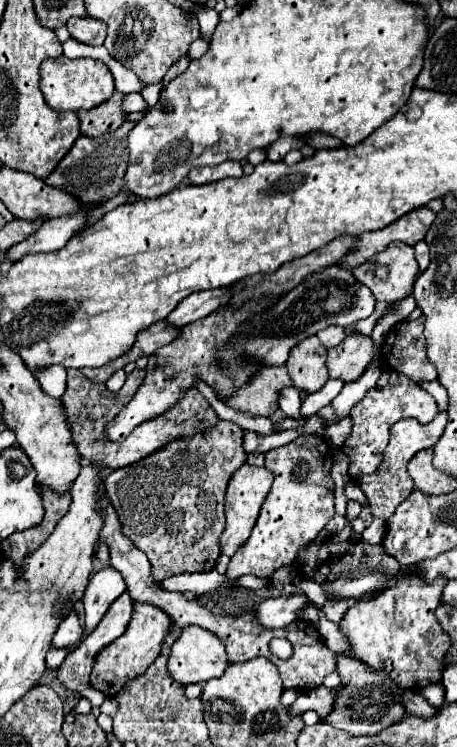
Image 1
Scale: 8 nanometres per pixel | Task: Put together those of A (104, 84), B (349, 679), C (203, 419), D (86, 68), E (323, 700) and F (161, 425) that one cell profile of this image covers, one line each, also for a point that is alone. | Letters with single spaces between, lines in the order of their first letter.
A D
B
C F
E

